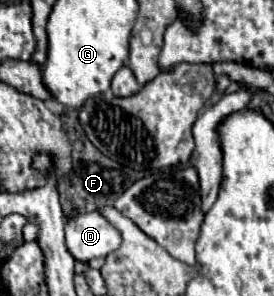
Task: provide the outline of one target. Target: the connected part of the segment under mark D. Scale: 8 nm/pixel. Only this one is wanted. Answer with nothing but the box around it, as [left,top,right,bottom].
[65,209,121,261]

